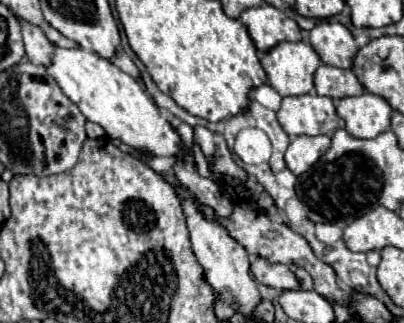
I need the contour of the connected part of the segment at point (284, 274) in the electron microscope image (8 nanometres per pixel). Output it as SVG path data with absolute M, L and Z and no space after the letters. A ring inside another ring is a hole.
M258 258L256 262L252 262L250 270L260 284L272 286L276 290L298 290L300 288L296 274L286 264L272 264L264 258Z

